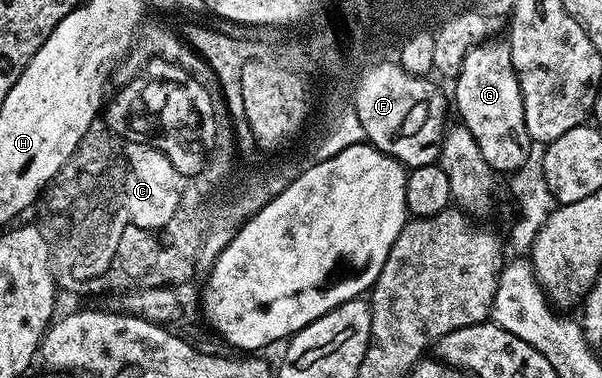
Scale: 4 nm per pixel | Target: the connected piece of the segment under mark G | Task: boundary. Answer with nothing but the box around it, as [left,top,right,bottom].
[453,40,532,172]

